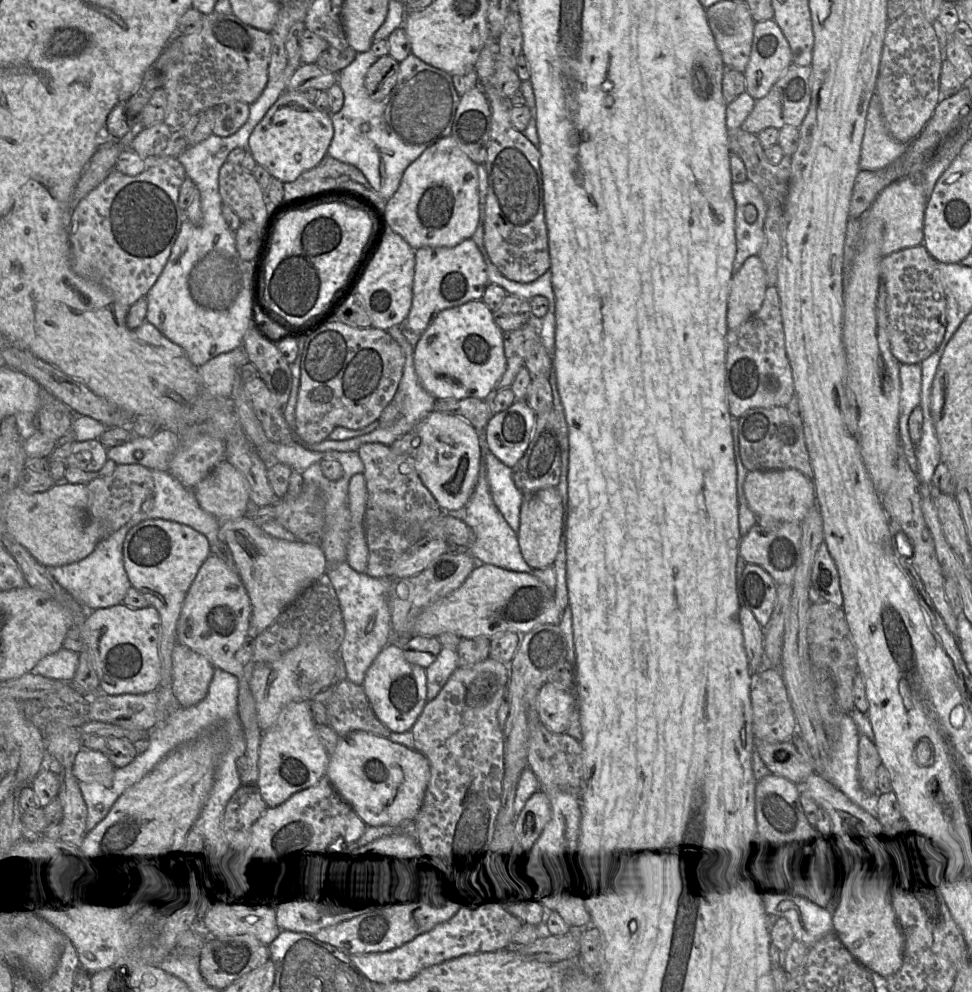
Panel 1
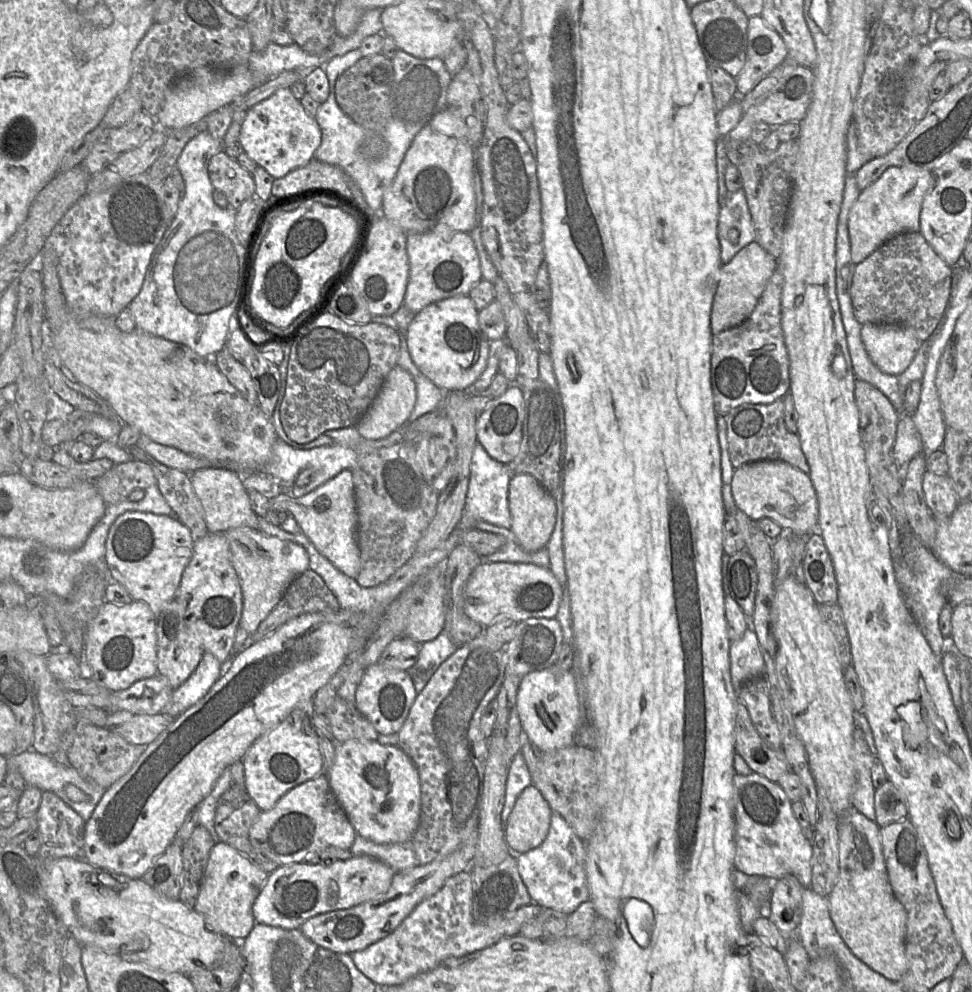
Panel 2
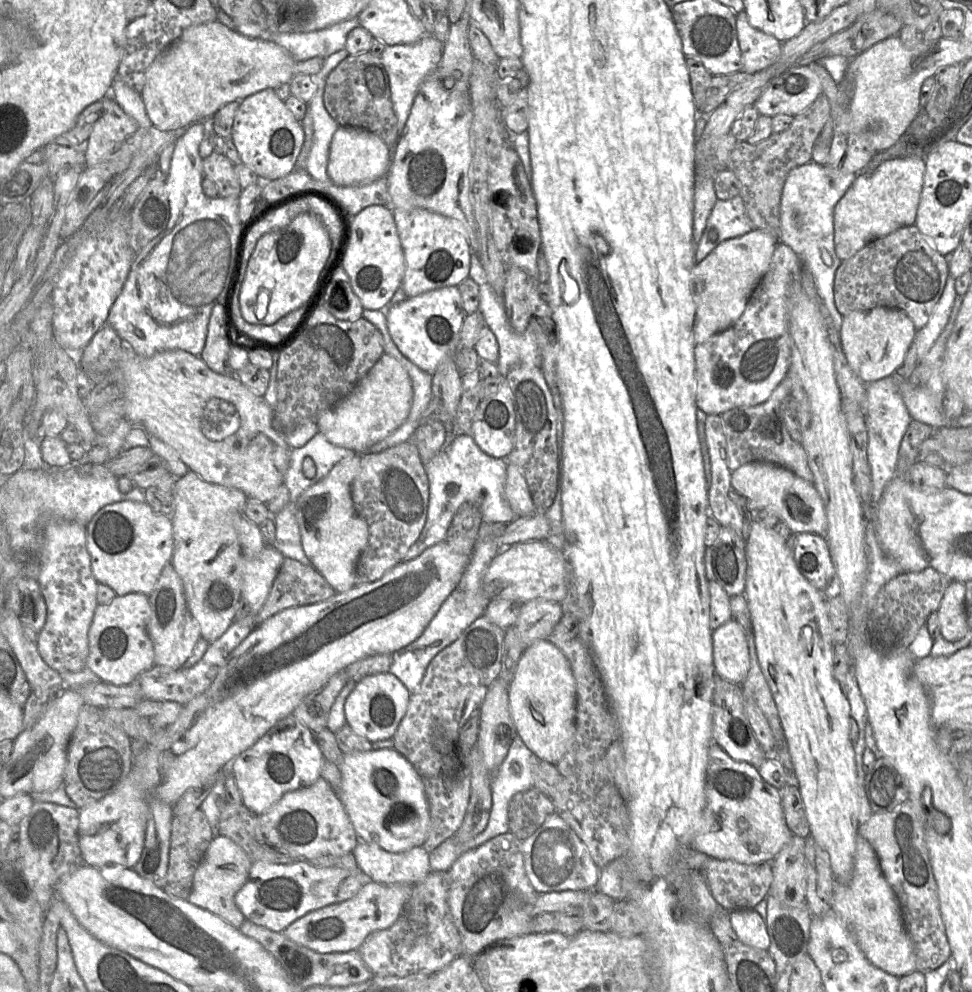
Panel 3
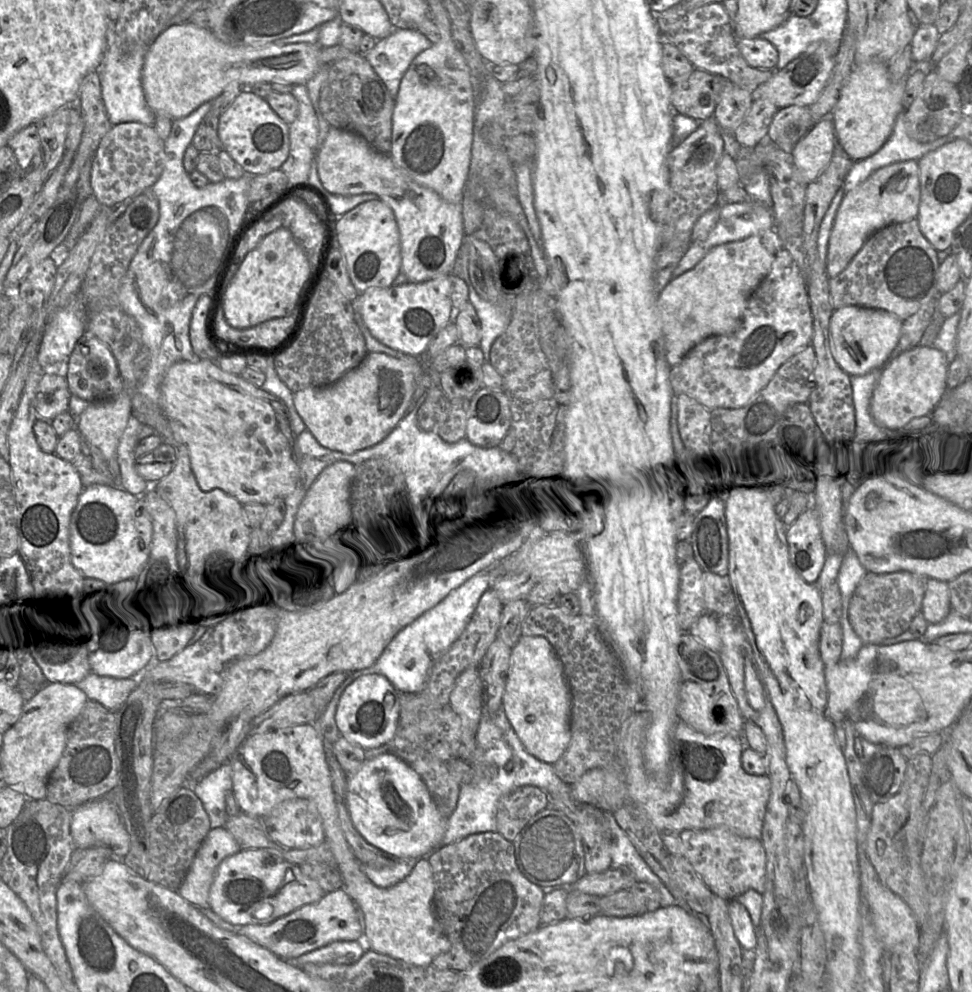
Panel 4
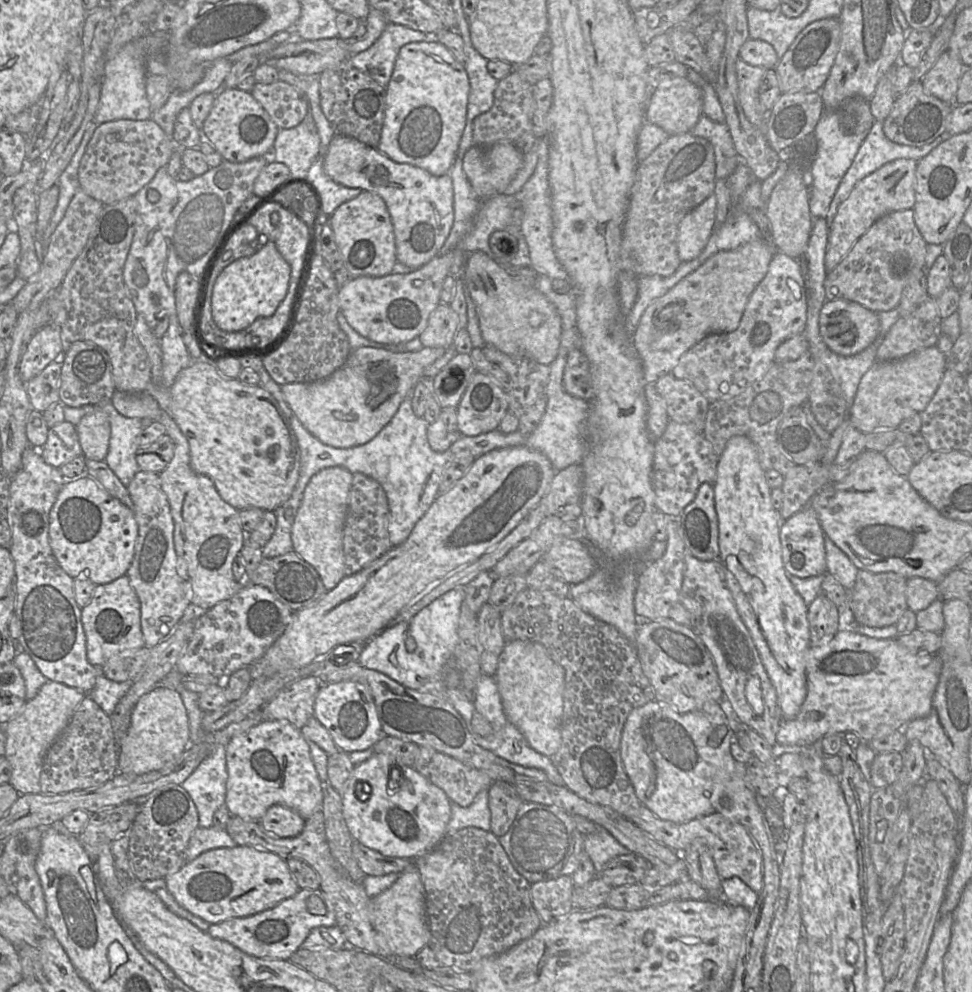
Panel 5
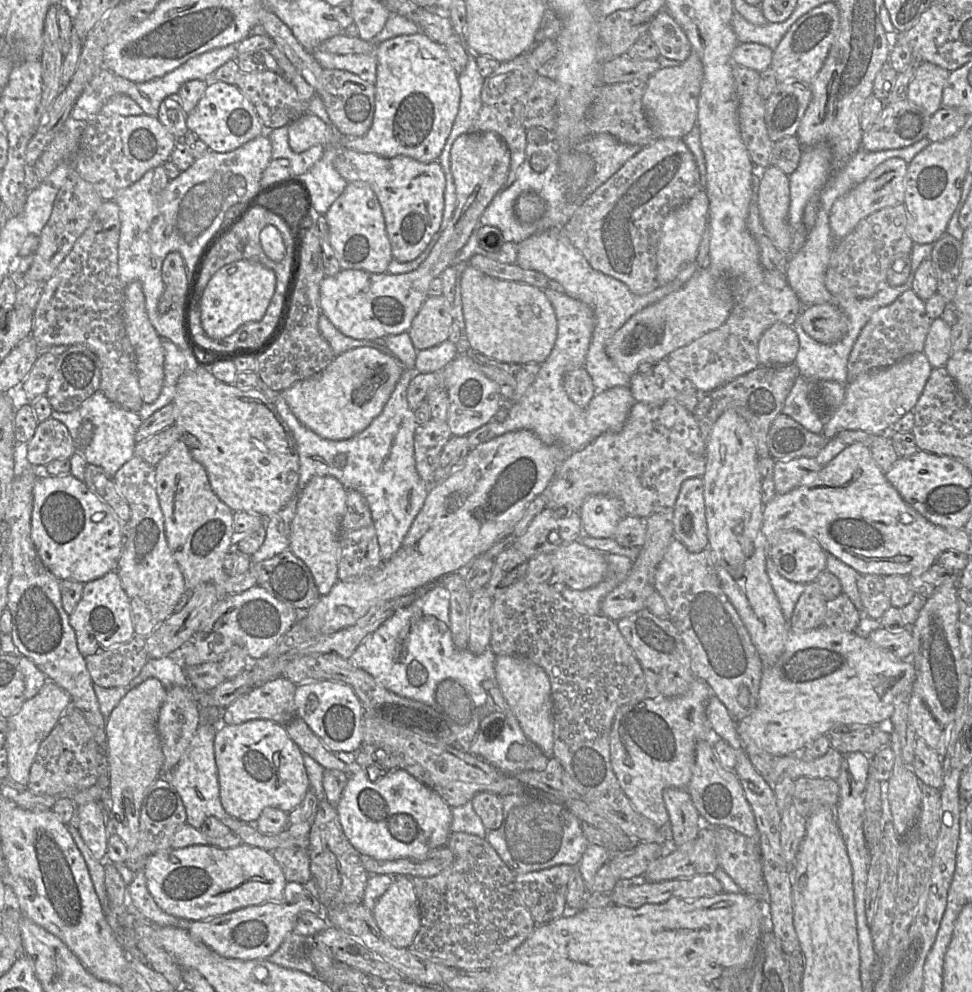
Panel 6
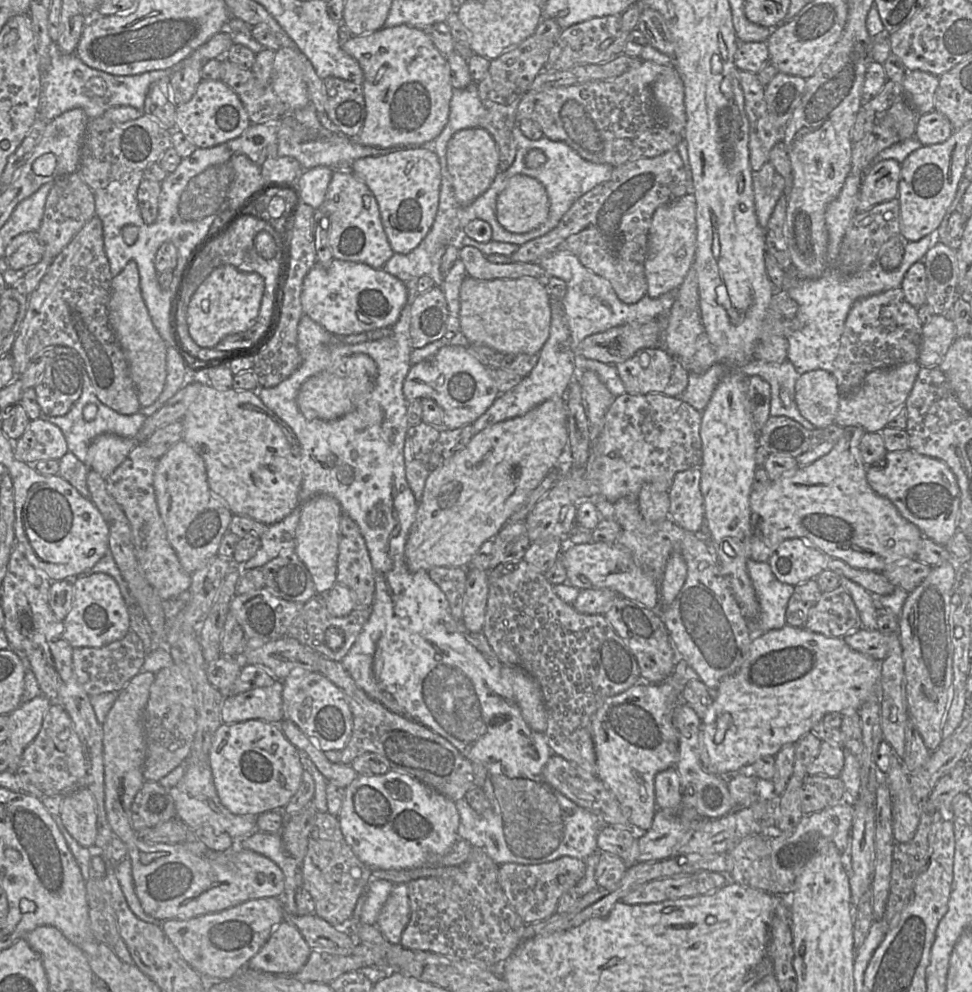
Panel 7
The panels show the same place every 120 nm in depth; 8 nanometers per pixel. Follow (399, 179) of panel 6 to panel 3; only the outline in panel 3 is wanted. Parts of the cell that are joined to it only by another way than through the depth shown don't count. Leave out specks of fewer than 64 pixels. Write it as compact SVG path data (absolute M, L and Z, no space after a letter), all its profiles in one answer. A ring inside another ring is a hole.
M339 127L331 140L327 174L339 186L366 184L386 177L391 159L392 149L377 135L365 129ZM393 208L392 213L404 253L402 288L407 297L438 288L458 286L469 278L471 248L462 222L426 209Z

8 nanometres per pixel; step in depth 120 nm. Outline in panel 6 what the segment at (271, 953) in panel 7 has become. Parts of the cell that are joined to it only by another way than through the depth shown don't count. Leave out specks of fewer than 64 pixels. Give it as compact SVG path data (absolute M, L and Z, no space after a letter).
M292 931L285 937L279 948L267 959L270 962L285 968L299 970L310 975L316 975L312 962L304 954L302 944L314 946L314 938L303 936Z

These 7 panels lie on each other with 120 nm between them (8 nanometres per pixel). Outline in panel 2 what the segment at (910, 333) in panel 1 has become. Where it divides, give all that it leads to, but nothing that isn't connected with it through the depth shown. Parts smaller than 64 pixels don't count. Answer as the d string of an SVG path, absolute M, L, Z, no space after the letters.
M919 232L895 235L856 264L850 295L856 320L861 324L892 323L909 328L920 343L928 340L942 324L952 289L952 268L929 246Z

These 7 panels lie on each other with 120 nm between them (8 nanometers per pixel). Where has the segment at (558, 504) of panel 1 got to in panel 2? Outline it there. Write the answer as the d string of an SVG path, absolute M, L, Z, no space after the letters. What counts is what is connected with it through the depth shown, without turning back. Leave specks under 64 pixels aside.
M517 474L509 481L508 506L512 518L511 530L519 546L528 552L545 548L556 524L557 505L554 496L532 476Z

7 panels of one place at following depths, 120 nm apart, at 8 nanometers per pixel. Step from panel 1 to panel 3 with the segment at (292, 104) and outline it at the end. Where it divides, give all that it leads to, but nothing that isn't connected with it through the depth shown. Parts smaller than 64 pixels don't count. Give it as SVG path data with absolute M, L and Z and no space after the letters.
M265 89L239 102L232 126L233 141L241 161L262 180L276 180L296 169L305 135L300 121L285 106L275 89Z

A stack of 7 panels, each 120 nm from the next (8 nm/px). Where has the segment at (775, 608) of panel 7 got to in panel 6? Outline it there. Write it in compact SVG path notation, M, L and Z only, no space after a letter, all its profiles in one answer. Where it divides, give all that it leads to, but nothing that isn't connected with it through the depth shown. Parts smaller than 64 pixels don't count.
M768 555L766 571L778 598L782 612L787 621L790 621L794 608L807 584L789 581L778 571L772 558Z

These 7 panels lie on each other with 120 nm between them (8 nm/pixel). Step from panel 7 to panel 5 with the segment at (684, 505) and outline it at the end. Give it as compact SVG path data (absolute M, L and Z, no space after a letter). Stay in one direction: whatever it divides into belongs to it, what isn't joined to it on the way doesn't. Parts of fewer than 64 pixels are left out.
M712 484L699 486L695 499L679 520L686 553L702 561L719 559L719 524Z

